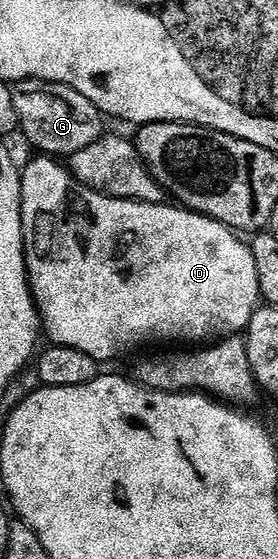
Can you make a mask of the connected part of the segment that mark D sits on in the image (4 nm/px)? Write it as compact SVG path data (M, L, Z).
M36 156L28 167L23 167L20 175L20 187L22 188L22 228L24 229L24 259L28 265L28 284L32 288L32 296L36 299L36 309L40 312L40 321L42 330L45 335L52 337L51 341L57 346L69 346L70 348L78 348L82 352L86 352L86 356L94 356L94 360L101 364L107 364L111 358L116 358L119 354L128 354L131 350L136 350L139 346L144 346L147 342L176 342L172 344L188 344L184 342L196 342L192 344L208 344L213 340L221 338L230 338L240 336L245 333L250 324L250 320L254 316L254 312L261 305L262 295L260 292L260 281L258 280L258 268L254 264L254 256L252 255L252 247L247 241L243 242L243 237L237 236L228 227L220 222L215 222L213 218L208 218L204 214L193 214L187 208L181 208L179 205L157 204L155 202L131 202L128 198L107 198L104 194L99 194L96 190L91 190L88 186L84 186L73 175L71 169L67 165L59 166L57 159L52 156Z

